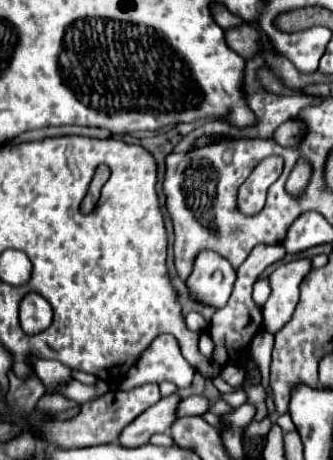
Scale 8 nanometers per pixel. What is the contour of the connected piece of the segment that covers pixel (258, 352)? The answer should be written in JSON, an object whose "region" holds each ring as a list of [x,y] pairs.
{"region":[[[259,331],[254,337],[250,345],[250,351],[253,357],[257,358],[257,366],[260,369],[262,376],[262,386],[268,393],[268,398],[266,400],[266,406],[268,414],[272,415],[275,412],[275,405],[272,402],[271,389],[269,387],[269,377],[270,377],[270,364],[271,364],[271,354],[274,346],[274,335],[267,331]]]}

